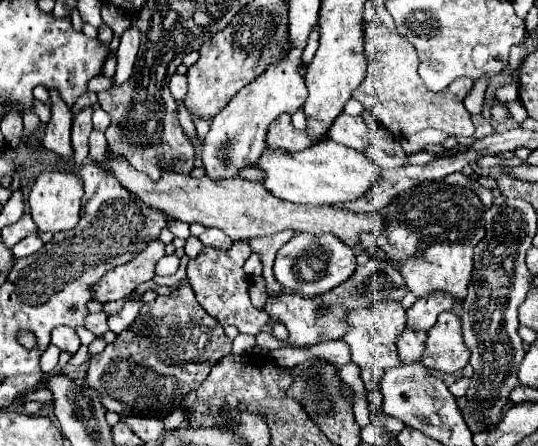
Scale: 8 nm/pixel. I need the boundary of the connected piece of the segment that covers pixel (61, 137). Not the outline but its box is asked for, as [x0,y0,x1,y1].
[43,90,73,160]

